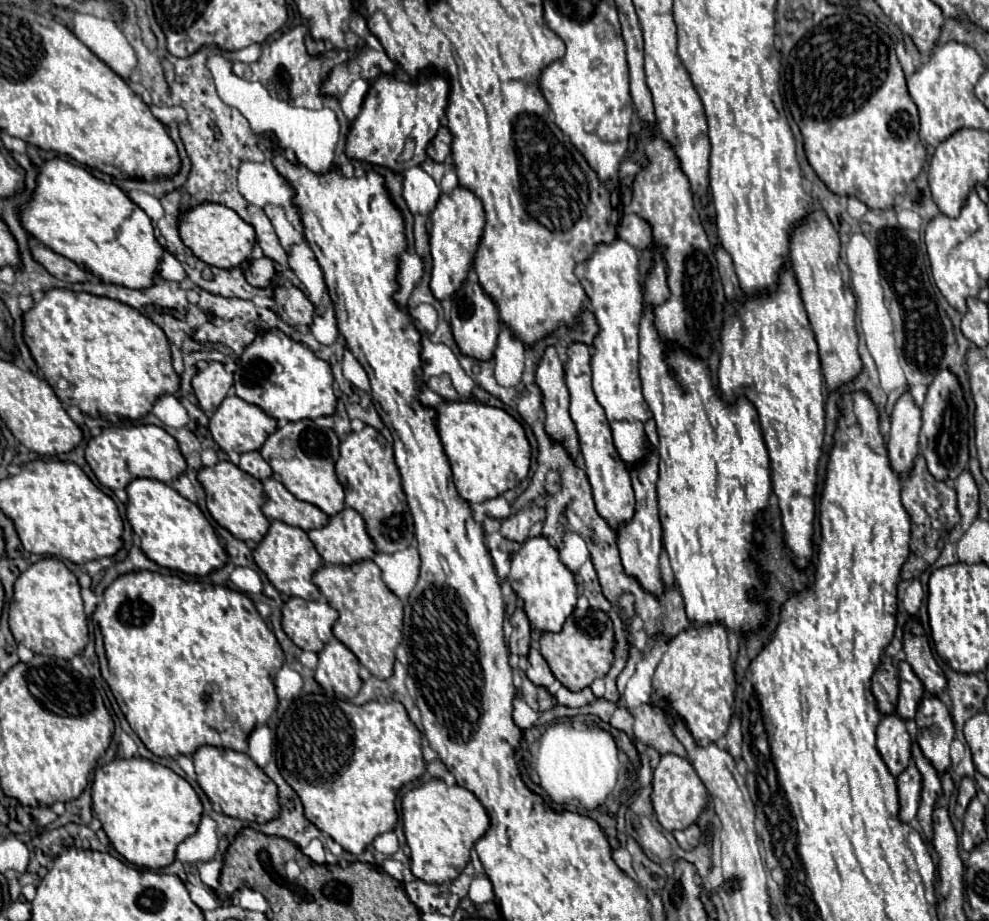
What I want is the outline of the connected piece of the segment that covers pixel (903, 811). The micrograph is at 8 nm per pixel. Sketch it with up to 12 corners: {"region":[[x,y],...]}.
{"region":[[913,763],[897,777],[899,819],[911,823],[921,797],[921,773]]}

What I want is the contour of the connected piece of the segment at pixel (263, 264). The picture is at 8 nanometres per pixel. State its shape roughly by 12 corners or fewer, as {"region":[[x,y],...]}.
{"region":[[253,259],[245,279],[253,287],[269,287],[275,277],[275,261]]}

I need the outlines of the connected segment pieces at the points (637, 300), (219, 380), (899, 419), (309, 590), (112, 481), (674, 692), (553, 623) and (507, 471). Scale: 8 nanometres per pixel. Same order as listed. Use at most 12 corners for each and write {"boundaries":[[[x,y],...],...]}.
{"boundaries":[[[599,243],[575,267],[599,333],[593,391],[627,467],[647,455],[639,253]],[[211,361],[193,377],[193,391],[207,417],[227,397],[233,375]],[[905,391],[891,413],[889,459],[897,473],[919,455],[921,409]],[[271,521],[253,557],[279,593],[321,597],[323,559],[303,529]],[[157,425],[109,427],[85,459],[99,483],[163,483],[185,473],[177,441]],[[721,623],[687,627],[655,669],[697,745],[733,717],[737,679]],[[545,537],[511,557],[507,581],[529,621],[561,631],[575,575]],[[445,401],[437,431],[459,495],[483,503],[529,473],[505,409]]]}

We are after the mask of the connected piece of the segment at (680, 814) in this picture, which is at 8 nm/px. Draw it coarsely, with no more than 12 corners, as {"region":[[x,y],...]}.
{"region":[[663,755],[653,809],[667,831],[693,825],[707,789],[693,765]]}

